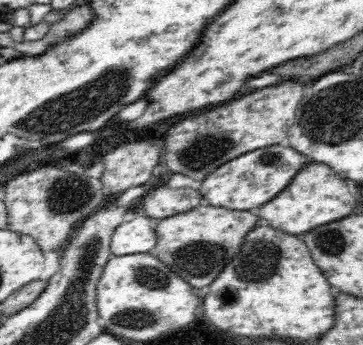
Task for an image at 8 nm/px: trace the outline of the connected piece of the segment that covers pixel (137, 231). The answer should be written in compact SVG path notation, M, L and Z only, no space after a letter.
M140 213L132 221L117 226L110 240L110 253L125 256L151 252L156 243L156 222Z

